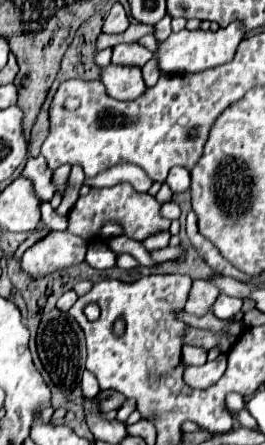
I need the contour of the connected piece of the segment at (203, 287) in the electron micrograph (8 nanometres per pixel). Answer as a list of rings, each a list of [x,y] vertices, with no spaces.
[[[193,279],[185,311],[195,315],[205,315],[215,303],[215,295],[219,295],[219,291],[213,287],[213,283],[209,283],[207,279]]]

